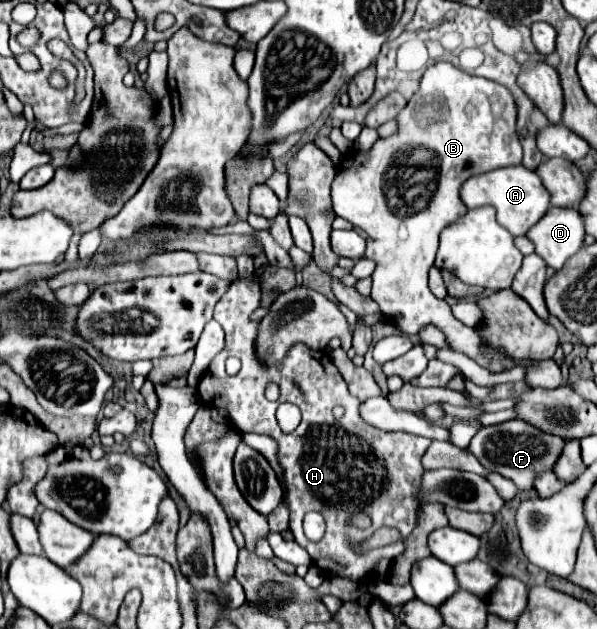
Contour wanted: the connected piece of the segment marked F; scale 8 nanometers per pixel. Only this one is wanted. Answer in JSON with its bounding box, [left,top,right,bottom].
[469,419,565,491]

